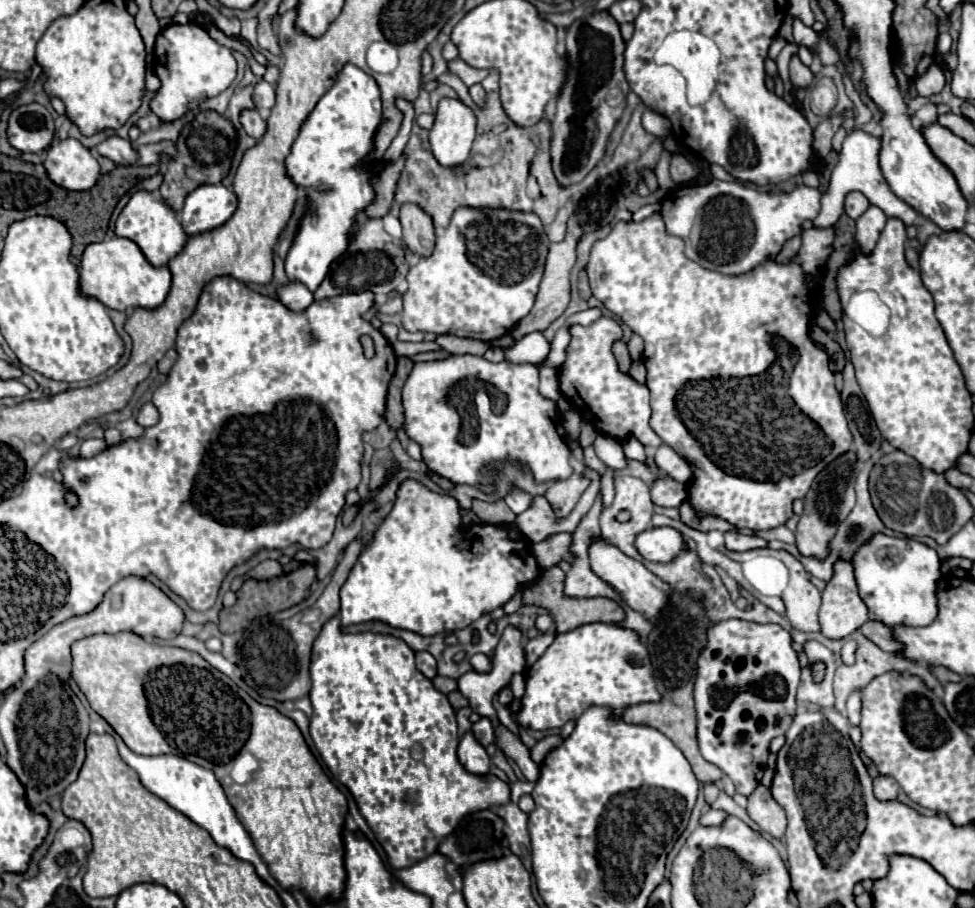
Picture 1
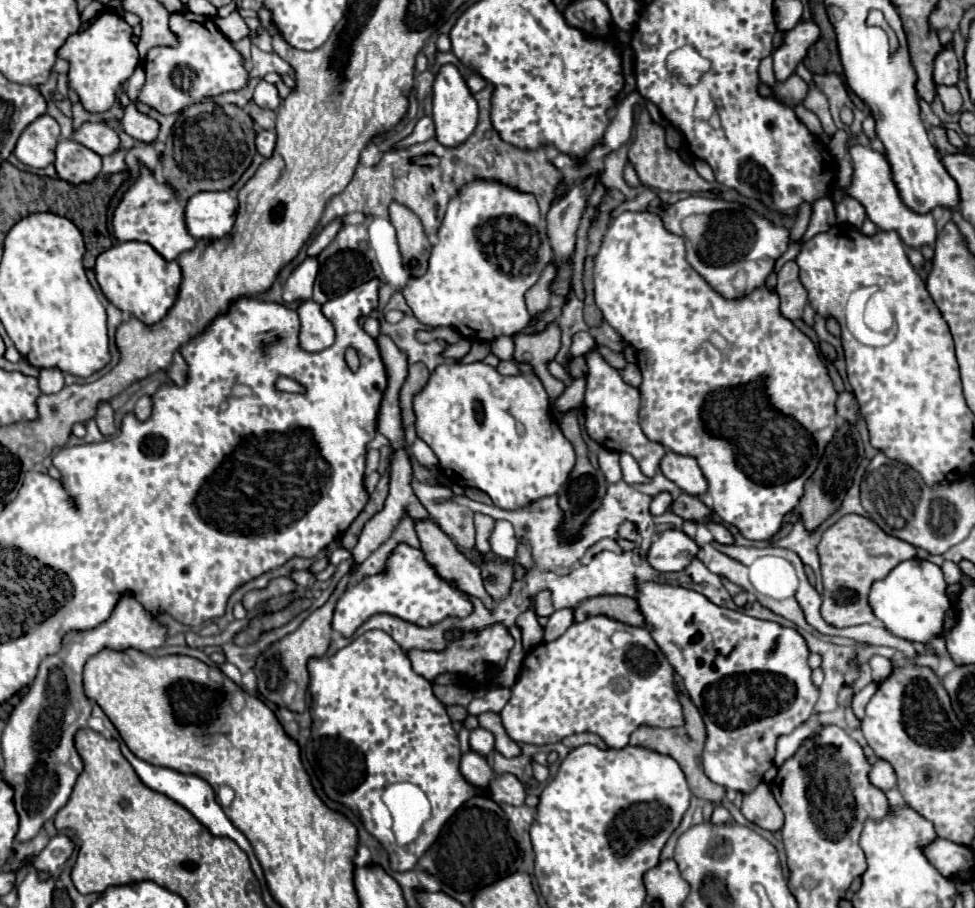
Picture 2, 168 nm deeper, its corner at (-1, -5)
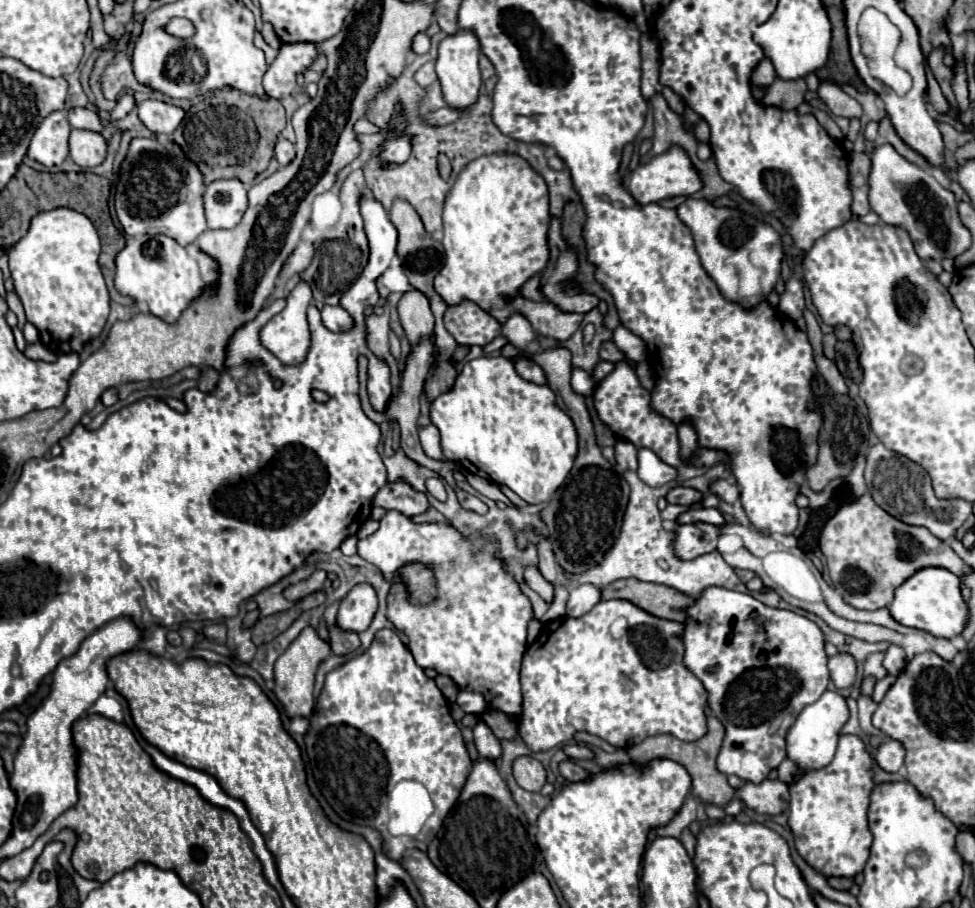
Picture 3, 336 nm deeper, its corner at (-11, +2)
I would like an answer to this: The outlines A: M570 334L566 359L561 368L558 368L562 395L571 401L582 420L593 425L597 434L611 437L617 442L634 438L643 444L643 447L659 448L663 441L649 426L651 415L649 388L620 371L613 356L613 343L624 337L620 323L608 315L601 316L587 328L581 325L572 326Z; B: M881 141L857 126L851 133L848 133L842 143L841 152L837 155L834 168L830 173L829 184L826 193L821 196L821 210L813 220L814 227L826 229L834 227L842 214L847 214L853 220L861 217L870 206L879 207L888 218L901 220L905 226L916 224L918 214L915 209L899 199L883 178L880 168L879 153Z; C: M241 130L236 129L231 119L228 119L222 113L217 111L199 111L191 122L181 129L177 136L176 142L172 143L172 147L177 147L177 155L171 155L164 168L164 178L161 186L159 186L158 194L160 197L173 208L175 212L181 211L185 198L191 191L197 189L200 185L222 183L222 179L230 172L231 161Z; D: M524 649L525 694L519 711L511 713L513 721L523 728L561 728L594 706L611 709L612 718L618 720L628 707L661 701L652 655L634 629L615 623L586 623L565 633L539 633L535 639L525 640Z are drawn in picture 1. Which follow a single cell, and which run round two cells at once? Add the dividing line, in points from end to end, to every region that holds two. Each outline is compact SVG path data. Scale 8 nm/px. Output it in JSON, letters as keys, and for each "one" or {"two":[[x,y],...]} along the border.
{"A":"one","B":{"two":[[870,205],[859,191],[853,190],[843,199],[843,212]]},"C":"one","D":{"two":[[557,633],[545,650],[530,665],[526,666]]}}

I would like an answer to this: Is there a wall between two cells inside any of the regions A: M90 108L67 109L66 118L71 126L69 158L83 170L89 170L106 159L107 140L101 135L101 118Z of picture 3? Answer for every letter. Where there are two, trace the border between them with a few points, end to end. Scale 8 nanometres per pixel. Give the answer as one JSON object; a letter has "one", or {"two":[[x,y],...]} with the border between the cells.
{"A":{"two":[[71,128],[84,128],[99,132]]}}

